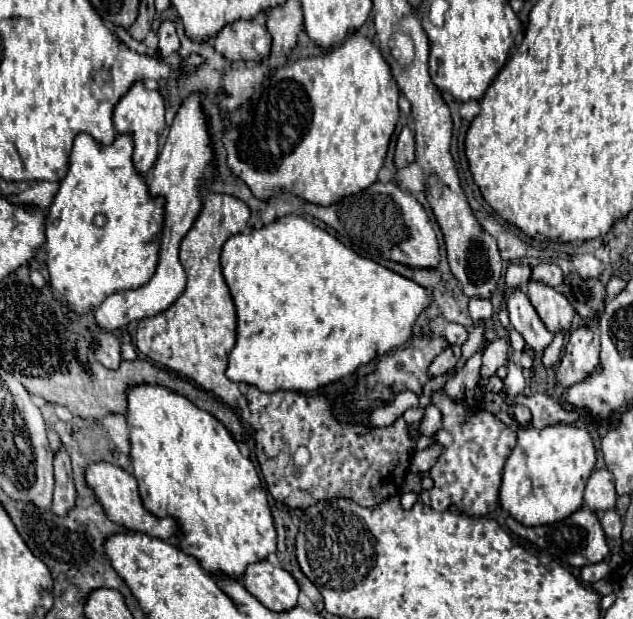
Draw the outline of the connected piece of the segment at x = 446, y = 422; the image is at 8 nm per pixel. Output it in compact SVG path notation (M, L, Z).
M443 390L431 392L431 404L443 414L443 426L433 434L433 444L439 444L443 452L429 470L433 488L421 494L423 504L439 512L457 508L467 516L489 516L497 508L503 464L515 446L517 430L503 424L483 406L469 412L463 400L453 400Z

